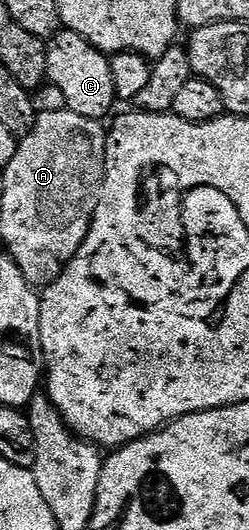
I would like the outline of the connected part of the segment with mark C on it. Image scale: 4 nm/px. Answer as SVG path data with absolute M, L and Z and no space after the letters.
M63 29L46 42L47 46L47 81L55 84L55 89L64 97L66 108L72 113L88 117L94 121L103 119L111 109L111 104L116 104L117 98L113 87L113 71L111 70L111 57L102 53L93 43L89 43L81 35L71 29Z

